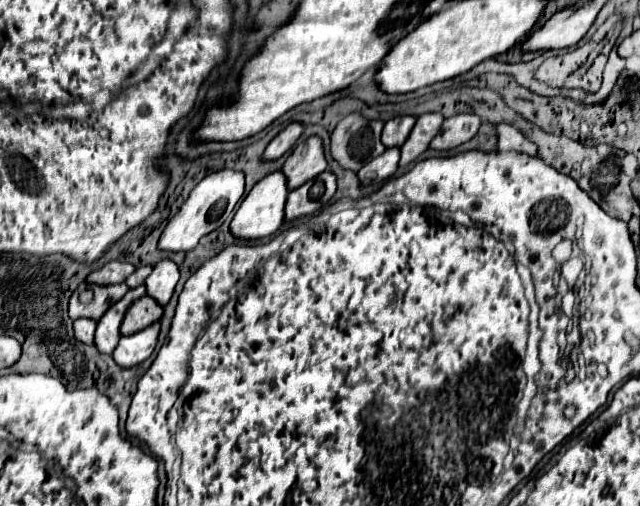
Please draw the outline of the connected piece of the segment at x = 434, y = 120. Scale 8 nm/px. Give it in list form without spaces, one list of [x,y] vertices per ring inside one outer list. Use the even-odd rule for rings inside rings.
[[[426,113],[426,115],[420,115],[416,119],[416,125],[410,133],[410,137],[406,139],[406,143],[400,147],[402,151],[402,157],[400,157],[400,167],[408,167],[418,155],[422,155],[430,141],[434,139],[434,135],[440,131],[440,125],[442,125],[444,117],[438,115],[438,113]]]

